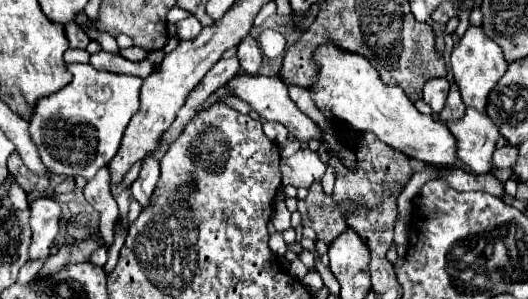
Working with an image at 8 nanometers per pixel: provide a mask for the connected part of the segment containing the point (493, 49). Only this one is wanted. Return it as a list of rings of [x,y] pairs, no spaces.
[[[470,25],[466,29],[466,33],[460,37],[460,41],[454,45],[454,51],[452,51],[452,71],[454,71],[454,81],[458,83],[460,87],[460,93],[462,93],[462,99],[468,107],[474,107],[478,111],[486,111],[486,99],[488,99],[488,93],[492,91],[494,83],[506,73],[506,67],[508,63],[504,61],[504,55],[498,47],[498,43],[494,43],[484,31],[482,27],[476,27],[476,25]]]

